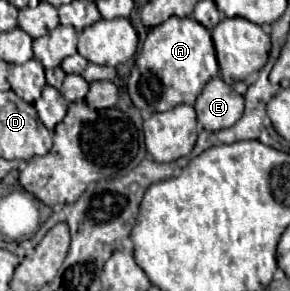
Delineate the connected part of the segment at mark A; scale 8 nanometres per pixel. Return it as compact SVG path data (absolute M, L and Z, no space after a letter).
M178 16L168 18L164 24L145 27L147 36L141 45L142 52L136 58L136 66L128 80L128 94L134 106L140 108L144 116L164 112L178 104L194 108L204 84L218 74L218 60L210 32L200 22Z

